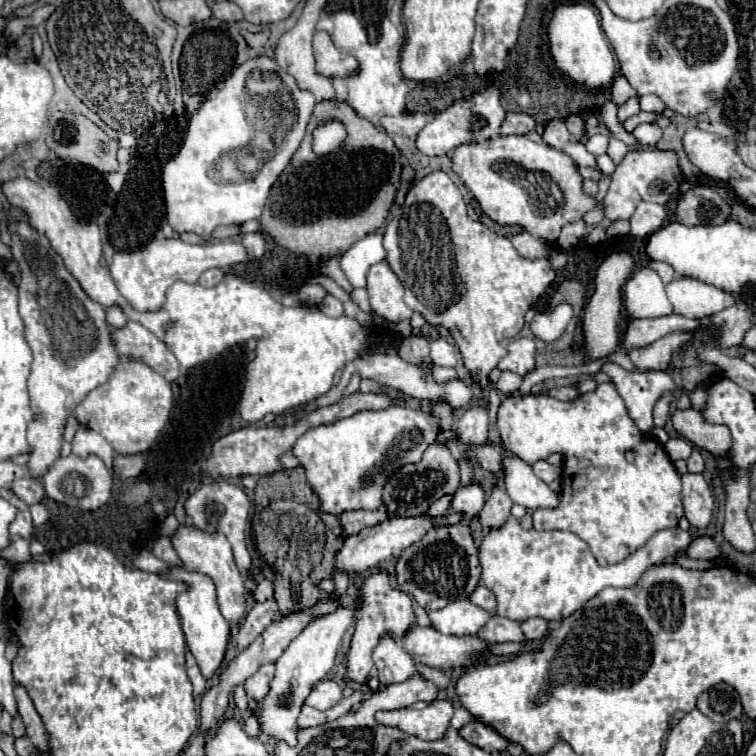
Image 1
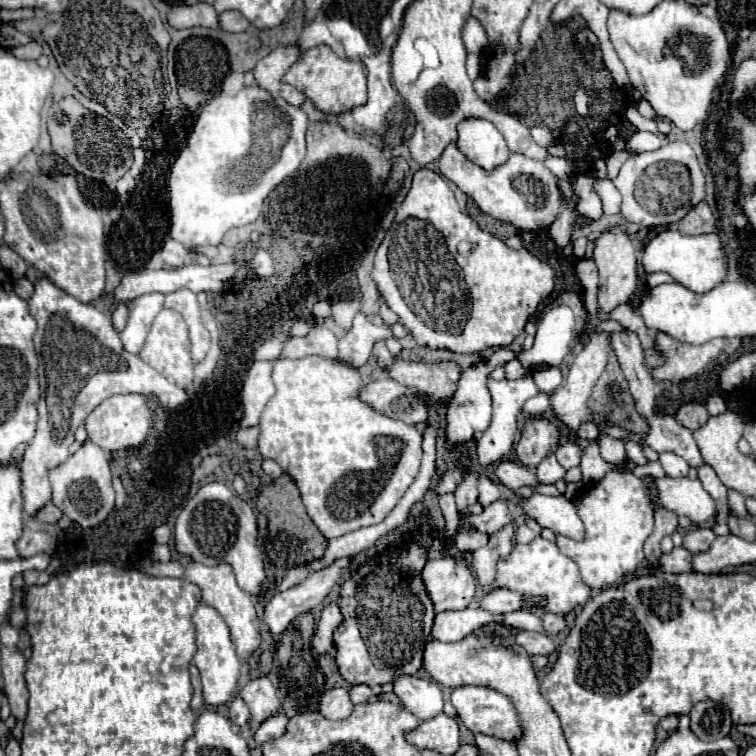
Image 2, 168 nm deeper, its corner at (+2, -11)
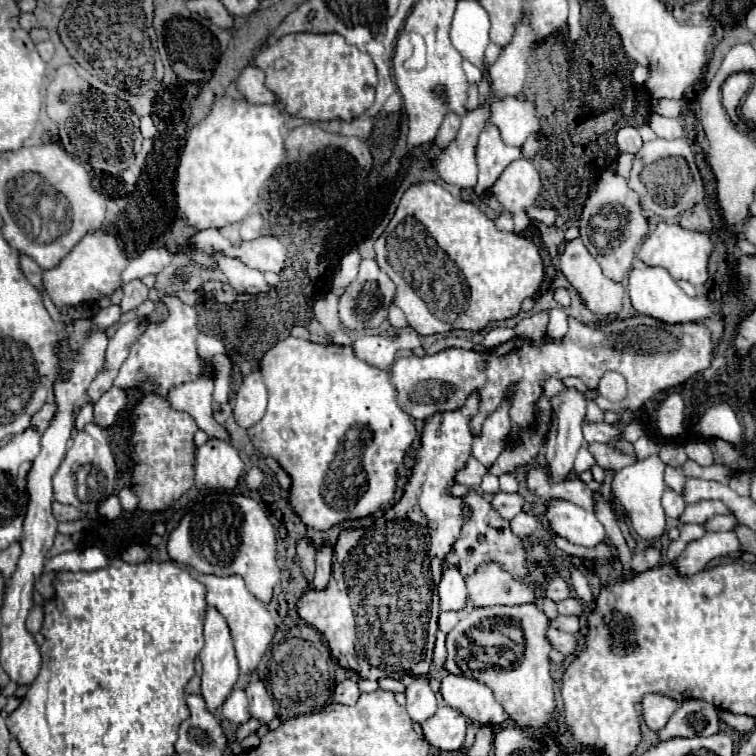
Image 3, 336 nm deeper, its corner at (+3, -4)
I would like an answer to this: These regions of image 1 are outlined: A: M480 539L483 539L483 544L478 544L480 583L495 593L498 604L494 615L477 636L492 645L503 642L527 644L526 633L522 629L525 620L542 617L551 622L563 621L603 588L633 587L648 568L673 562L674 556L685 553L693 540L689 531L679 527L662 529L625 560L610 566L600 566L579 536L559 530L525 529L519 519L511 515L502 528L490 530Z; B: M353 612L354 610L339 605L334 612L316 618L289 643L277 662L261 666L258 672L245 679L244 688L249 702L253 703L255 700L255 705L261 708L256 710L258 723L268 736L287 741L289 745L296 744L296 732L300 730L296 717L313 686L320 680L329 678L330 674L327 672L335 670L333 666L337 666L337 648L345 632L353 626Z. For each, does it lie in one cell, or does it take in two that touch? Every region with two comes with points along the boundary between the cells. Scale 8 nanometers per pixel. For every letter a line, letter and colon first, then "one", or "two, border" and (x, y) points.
A: two, border (495, 612), (510, 619), (518, 620), (521, 623)
B: two, border (274, 664), (274, 676), (270, 681), (269, 690), (258, 704)

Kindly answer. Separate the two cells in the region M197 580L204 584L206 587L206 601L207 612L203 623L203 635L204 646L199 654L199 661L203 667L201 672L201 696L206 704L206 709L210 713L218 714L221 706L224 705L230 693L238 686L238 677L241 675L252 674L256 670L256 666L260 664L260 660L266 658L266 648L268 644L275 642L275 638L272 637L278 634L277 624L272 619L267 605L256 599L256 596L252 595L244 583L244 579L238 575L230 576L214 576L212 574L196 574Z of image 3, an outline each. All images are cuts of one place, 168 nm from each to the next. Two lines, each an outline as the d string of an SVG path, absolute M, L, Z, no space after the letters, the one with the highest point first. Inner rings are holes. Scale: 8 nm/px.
M196 574L197 580L206 587L207 605L211 605L226 619L230 634L233 641L233 646L236 653L237 662L239 665L239 673L252 674L256 670L256 666L260 664L260 660L266 658L266 648L268 644L275 642L272 637L278 634L277 624L272 619L267 605L256 599L252 595L244 583L244 579L238 575L230 576L214 576L212 574Z
M211 605L207 607L205 614L203 635L205 643L198 657L203 667L201 672L201 696L206 704L206 709L210 713L218 714L230 693L238 686L239 682L236 682L236 680L238 680L238 677L241 678L241 674L239 673L239 665L228 623L226 623L222 614Z

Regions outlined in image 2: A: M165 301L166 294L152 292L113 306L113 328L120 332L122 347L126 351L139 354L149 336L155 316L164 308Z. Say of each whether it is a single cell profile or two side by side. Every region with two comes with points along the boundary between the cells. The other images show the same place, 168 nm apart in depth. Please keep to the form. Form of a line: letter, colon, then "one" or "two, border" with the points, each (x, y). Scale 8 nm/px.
A: two, border (126, 302), (126, 322), (119, 331)

